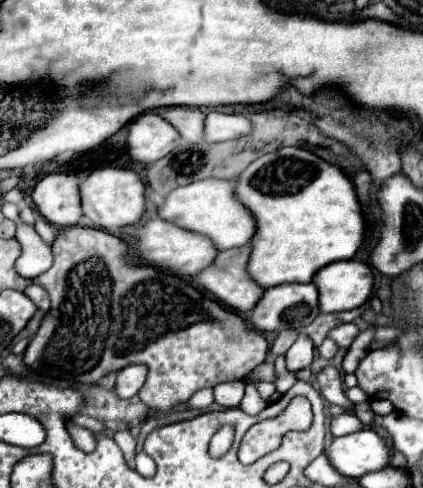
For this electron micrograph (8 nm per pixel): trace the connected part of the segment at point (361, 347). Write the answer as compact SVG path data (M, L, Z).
M368 328L364 332L360 332L356 338L354 338L354 344L350 344L344 360L342 360L342 370L344 372L354 372L358 362L368 354L370 350L370 342L374 338L374 328Z

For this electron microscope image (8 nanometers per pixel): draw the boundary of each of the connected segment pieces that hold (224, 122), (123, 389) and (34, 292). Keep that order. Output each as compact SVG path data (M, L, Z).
M210 110L204 124L204 142L224 142L240 138L252 130L252 124L242 114L226 114Z
M136 364L136 366L126 366L124 370L118 372L118 378L116 378L116 396L118 398L132 398L134 394L138 394L138 390L142 388L146 380L146 366L142 364Z
M32 284L32 286L28 286L28 288L24 290L24 294L38 306L38 310L42 310L42 312L48 312L48 310L50 310L50 298L48 298L48 294L44 292L42 286Z

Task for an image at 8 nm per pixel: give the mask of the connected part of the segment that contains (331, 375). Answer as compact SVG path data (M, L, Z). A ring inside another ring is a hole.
M328 366L328 374L322 372L322 376L318 376L320 382L324 382L328 378L328 384L320 384L320 392L322 396L330 402L330 404L336 404L336 406L342 406L346 410L352 410L354 404L344 396L344 388L342 388L342 378L340 378L340 372L334 368L334 366Z

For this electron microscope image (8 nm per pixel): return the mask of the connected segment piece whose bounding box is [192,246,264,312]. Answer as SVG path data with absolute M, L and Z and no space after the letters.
M250 246L230 248L230 250L224 250L224 252L218 252L218 256L214 258L214 264L210 264L210 268L204 268L192 280L192 284L200 292L206 292L206 294L214 296L218 302L226 304L234 312L248 312L248 310L252 310L256 306L256 302L260 300L260 296L262 296L264 290L254 280L250 280L250 276L246 274L248 254L250 254Z

